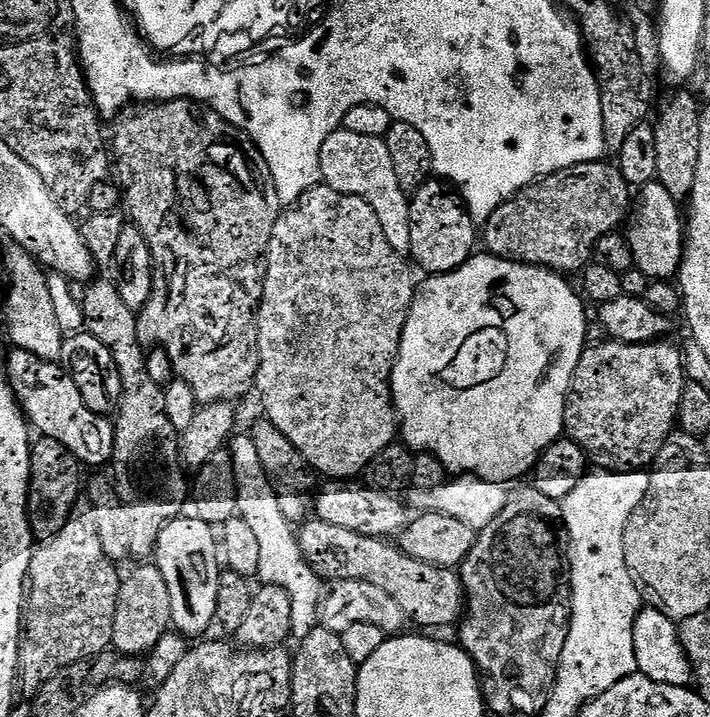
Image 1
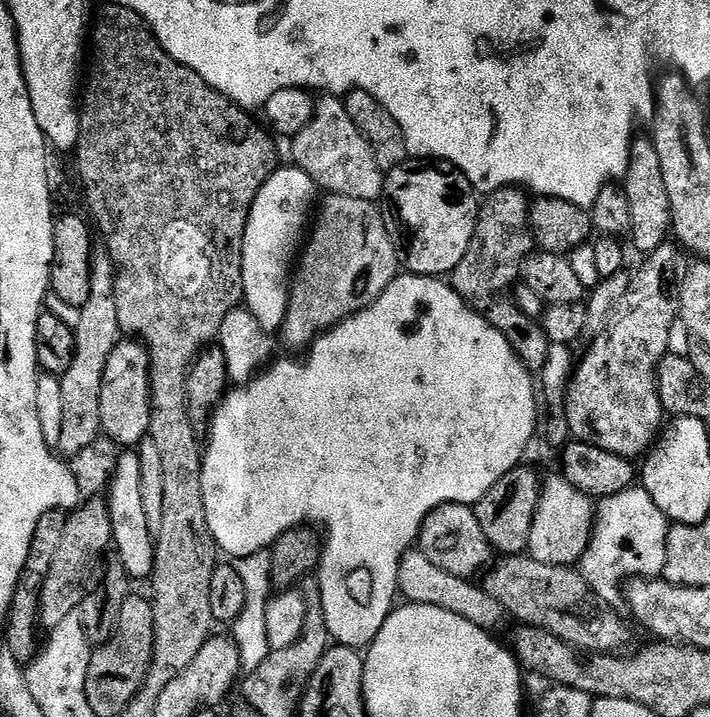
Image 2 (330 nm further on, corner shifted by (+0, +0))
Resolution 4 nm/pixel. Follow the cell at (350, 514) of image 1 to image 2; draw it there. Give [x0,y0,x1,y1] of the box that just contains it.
[482,554,632,654]

